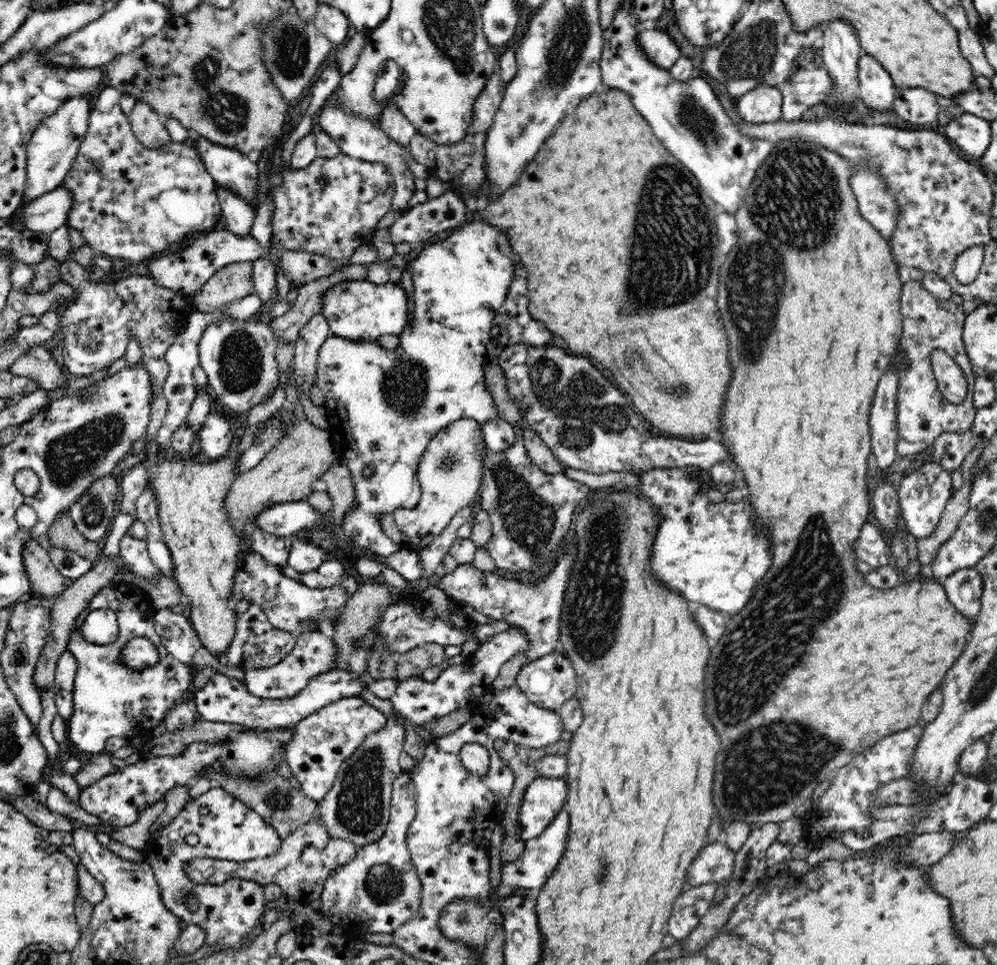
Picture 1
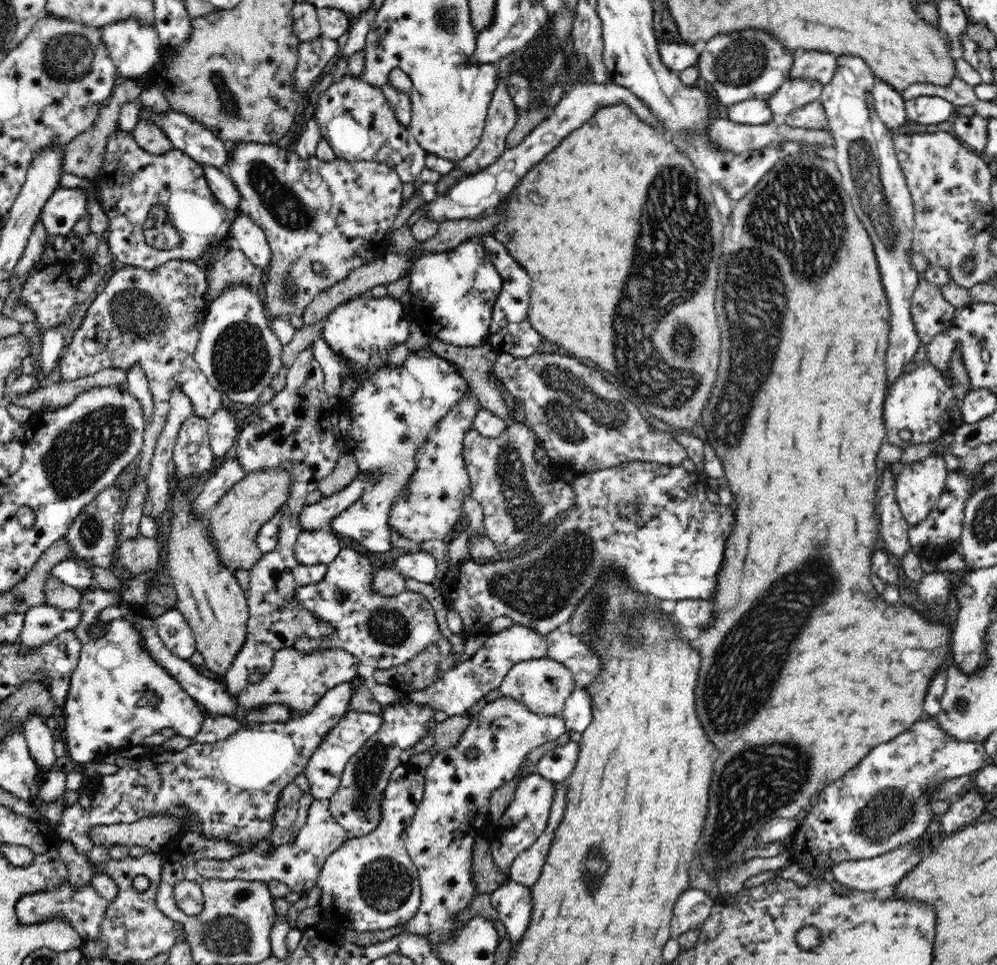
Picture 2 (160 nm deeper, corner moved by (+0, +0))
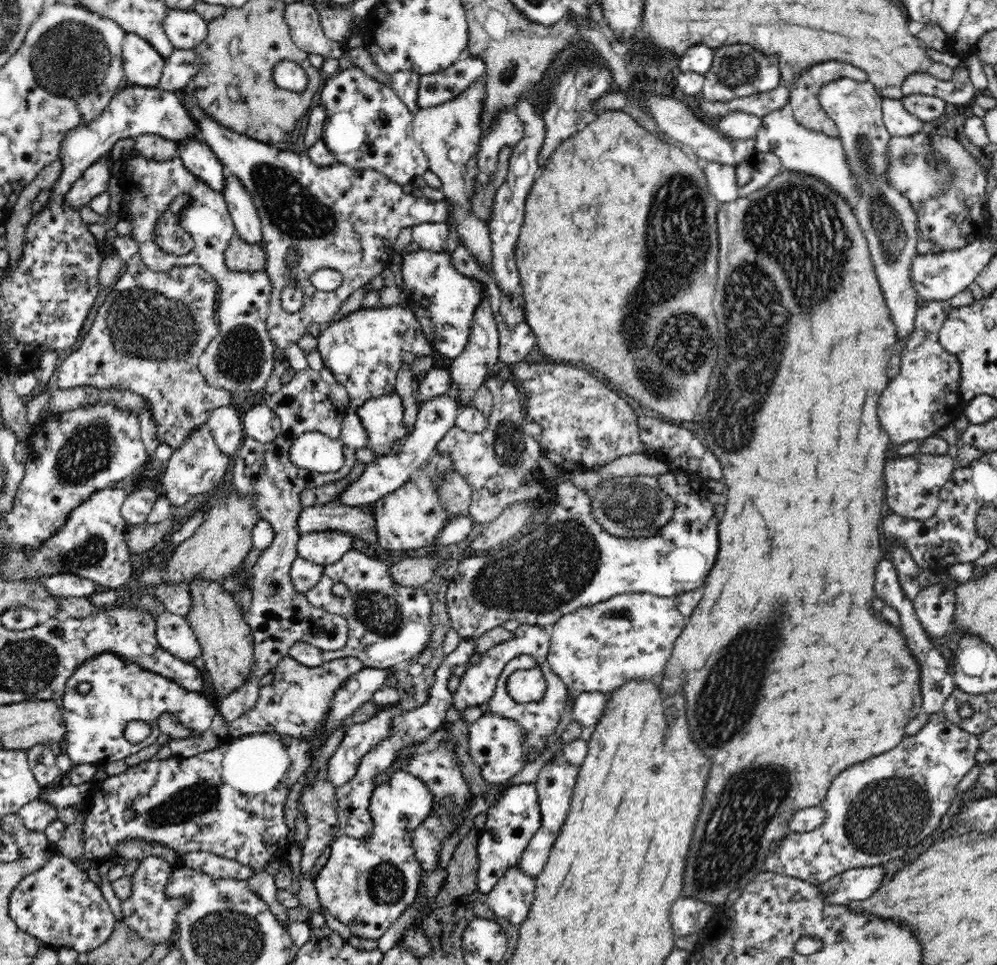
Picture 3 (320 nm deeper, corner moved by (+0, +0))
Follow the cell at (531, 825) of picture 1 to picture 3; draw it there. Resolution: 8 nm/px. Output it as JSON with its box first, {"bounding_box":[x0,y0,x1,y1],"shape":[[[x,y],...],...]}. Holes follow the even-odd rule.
{"bounding_box":[477,782,541,894],"shape":[[[536,782],[512,785],[500,794],[500,798],[490,804],[485,826],[478,833],[477,890],[482,894],[492,891],[498,879],[512,866],[519,864],[530,839],[541,827],[540,798]]]}

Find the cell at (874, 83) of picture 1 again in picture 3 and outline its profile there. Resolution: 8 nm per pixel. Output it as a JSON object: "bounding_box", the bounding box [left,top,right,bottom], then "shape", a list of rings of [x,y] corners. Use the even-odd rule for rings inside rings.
{"bounding_box":[881,98,924,136],"shape":[[[883,98],[881,109],[885,128],[890,136],[914,136],[924,126],[924,121],[910,114],[902,104],[901,99]]]}

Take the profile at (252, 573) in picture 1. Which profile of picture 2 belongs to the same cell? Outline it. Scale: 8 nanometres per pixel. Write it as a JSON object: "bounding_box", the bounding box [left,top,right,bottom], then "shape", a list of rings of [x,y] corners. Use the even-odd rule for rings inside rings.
{"bounding_box":[293,549,442,669],"shape":[[[341,549],[327,565],[324,578],[316,584],[298,586],[294,599],[304,605],[316,617],[328,621],[334,627],[330,638],[307,638],[302,636],[293,646],[304,654],[320,652],[328,648],[341,648],[366,666],[388,669],[400,666],[419,655],[428,645],[436,644],[442,636],[432,605],[420,592],[406,591],[396,596],[384,596],[372,589],[372,578],[377,570],[368,557],[355,549]]]}

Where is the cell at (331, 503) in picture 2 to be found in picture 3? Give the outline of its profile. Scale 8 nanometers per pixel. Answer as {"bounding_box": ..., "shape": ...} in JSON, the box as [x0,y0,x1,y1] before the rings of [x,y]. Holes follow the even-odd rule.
{"bounding_box":[333,394,460,507],"shape":[[[453,394],[432,397],[430,400],[422,403],[419,406],[412,432],[400,442],[400,452],[395,455],[380,456],[373,463],[365,465],[364,472],[358,476],[358,480],[348,484],[338,494],[338,498],[336,498],[333,504],[346,504],[352,507],[370,505],[384,498],[388,493],[400,488],[409,480],[410,472],[420,468],[420,465],[426,463],[430,456],[436,452],[436,444],[455,425],[460,409],[460,403],[456,401],[456,397]]]}

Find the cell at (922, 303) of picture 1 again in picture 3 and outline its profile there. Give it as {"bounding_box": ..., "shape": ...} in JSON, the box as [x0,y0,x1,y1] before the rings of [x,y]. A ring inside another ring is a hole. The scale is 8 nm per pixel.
{"bounding_box":[877,301,963,445],"shape":[[[931,301],[917,312],[915,327],[901,352],[900,373],[889,381],[879,398],[877,415],[891,442],[901,445],[924,440],[952,426],[963,414],[959,360],[938,340],[939,330],[953,310],[948,301]]]}

